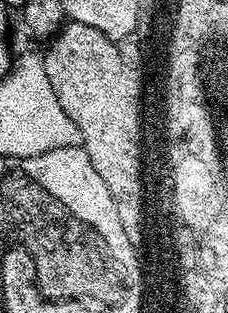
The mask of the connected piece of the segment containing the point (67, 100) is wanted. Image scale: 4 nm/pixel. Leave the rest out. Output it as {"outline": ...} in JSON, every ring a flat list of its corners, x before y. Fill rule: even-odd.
{"outline":[[68,20,47,48,48,52,43,53,46,78,50,78,50,86,54,86,62,110,66,110,66,114,79,130,82,147,87,152,90,162,94,162,94,170,102,174,102,182,106,182,114,198,114,206,118,206,118,218,122,218,126,234,131,239,136,238,137,221,140,220,140,184,137,184,139,177,136,162,137,77,130,70,133,62,117,55,114,40,102,34,102,30,94,30,94,26,86,26,77,20]]}

